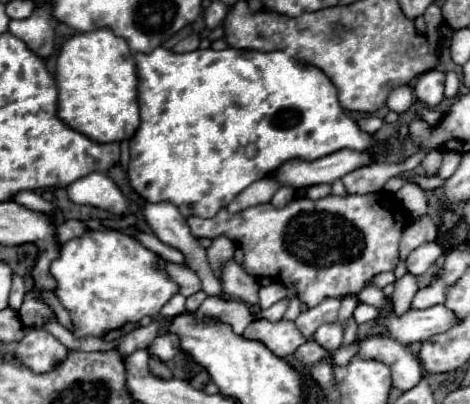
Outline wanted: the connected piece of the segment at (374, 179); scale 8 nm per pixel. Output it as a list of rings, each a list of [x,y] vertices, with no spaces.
[[[417,150],[415,154],[407,156],[403,162],[399,164],[381,164],[381,162],[371,162],[367,166],[359,166],[353,172],[345,174],[341,180],[347,188],[349,194],[371,194],[371,192],[381,192],[383,184],[393,178],[399,176],[403,172],[411,172],[415,166],[421,164],[421,160],[425,158],[429,150]]]

